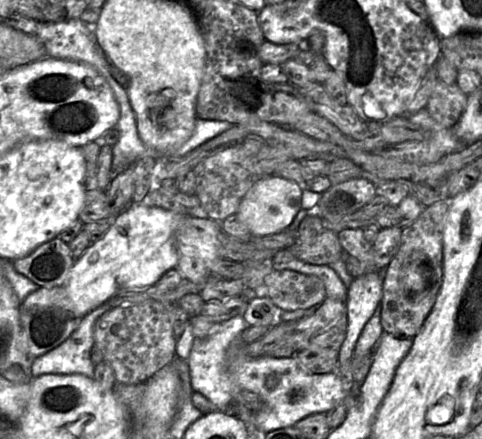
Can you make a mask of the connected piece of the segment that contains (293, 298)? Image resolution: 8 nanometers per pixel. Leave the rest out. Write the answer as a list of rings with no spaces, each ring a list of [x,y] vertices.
[[[274,269],[265,277],[263,293],[283,310],[307,309],[326,298],[324,283],[315,275]]]

